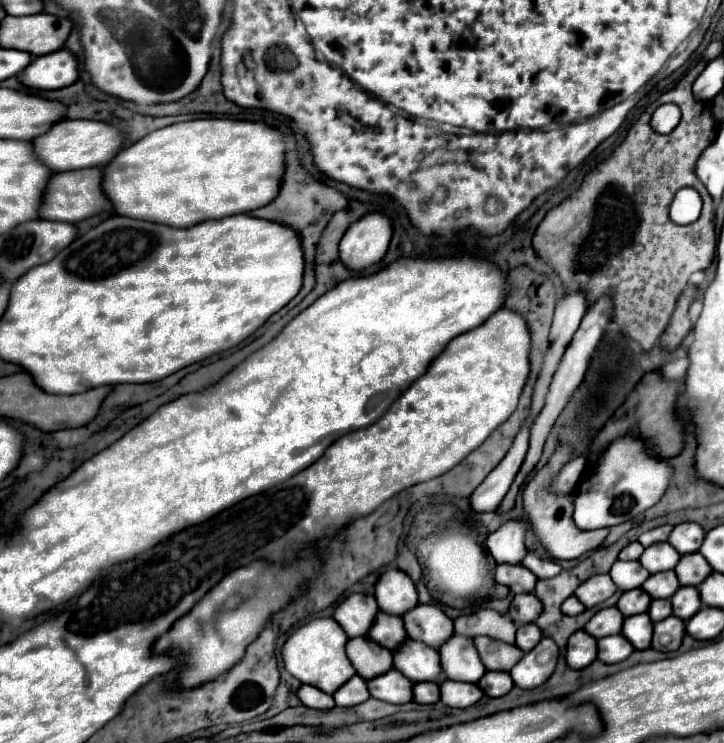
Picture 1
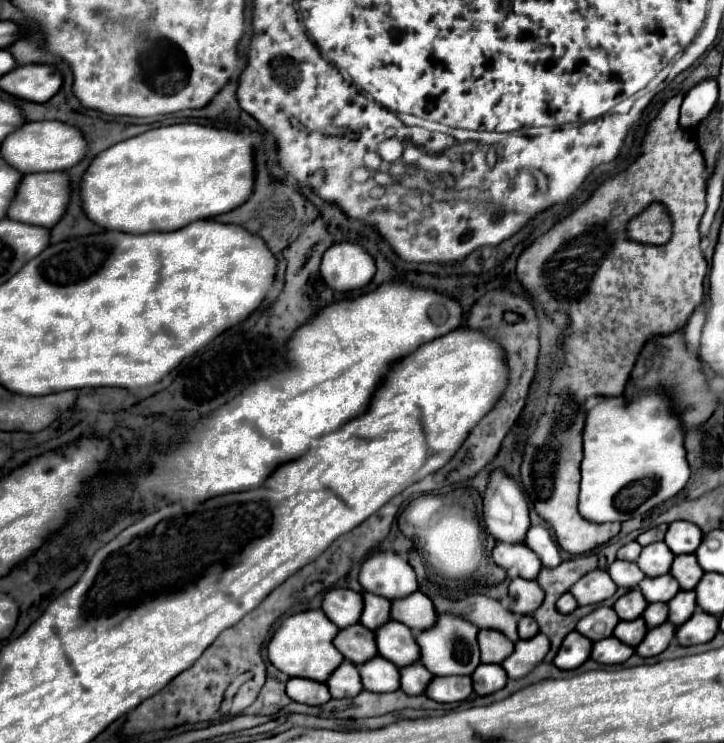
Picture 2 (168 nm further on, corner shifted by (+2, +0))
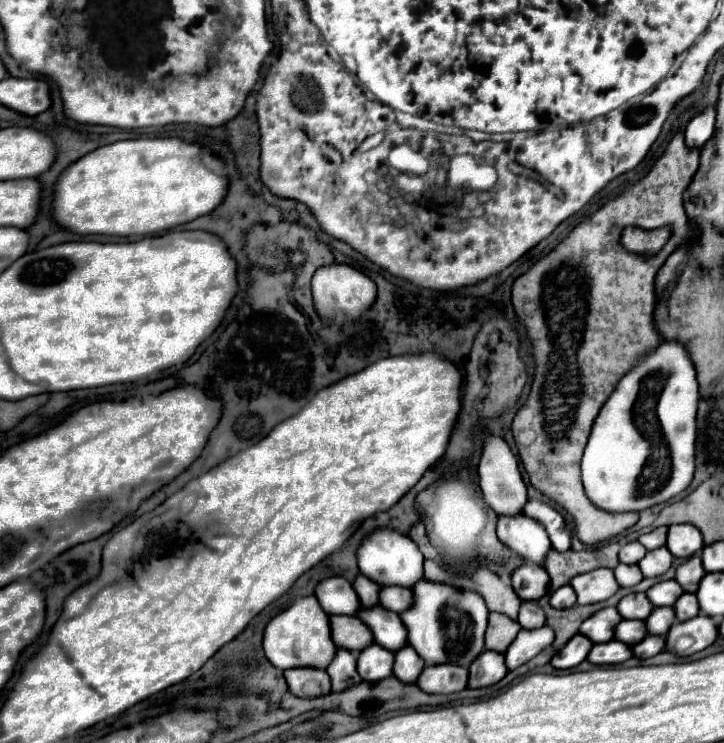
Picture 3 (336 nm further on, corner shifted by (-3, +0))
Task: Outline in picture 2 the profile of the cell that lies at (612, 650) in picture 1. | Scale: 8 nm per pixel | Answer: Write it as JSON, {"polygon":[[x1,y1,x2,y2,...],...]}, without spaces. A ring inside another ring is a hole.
{"polygon":[[615,636,611,638,603,638,599,642,593,644,591,650,591,658,599,664,623,664,629,656,633,656,633,648,619,642]]}

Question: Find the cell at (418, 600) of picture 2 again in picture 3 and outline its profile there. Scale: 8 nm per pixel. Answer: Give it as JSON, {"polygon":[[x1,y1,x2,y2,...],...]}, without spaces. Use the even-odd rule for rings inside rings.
{"polygon":[[384,586,384,590,380,590,380,606,396,614,402,614,414,606,414,594,408,588]]}

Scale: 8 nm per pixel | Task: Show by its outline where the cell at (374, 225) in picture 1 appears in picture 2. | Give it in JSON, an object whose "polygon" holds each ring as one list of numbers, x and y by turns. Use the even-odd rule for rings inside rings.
{"polygon":[[335,244,331,246,321,260,321,278,323,282,337,292,351,292,365,288,373,274,373,258,357,244]]}

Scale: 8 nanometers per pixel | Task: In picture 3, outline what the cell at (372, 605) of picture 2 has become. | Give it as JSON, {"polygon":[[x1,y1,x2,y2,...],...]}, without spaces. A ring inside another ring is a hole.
{"polygon":[[360,574,352,586,362,602,362,608,374,608,380,604,380,586,376,586,376,582,368,582,368,578]]}

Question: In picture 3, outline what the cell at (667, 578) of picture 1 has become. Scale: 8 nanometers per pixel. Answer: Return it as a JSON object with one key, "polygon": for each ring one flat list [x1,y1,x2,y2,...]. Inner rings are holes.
{"polygon":[[664,580,654,584,646,596,654,606,674,606,676,600,680,598,680,594,684,594,684,590,680,588,680,584,676,580]]}

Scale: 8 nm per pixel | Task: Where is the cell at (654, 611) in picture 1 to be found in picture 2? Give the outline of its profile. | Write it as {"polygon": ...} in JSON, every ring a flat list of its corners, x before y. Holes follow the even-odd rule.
{"polygon":[[661,602,649,604,647,610,643,612,643,620,647,622,647,628,655,628,655,626,667,622,667,614,669,614,667,604,661,604]]}

